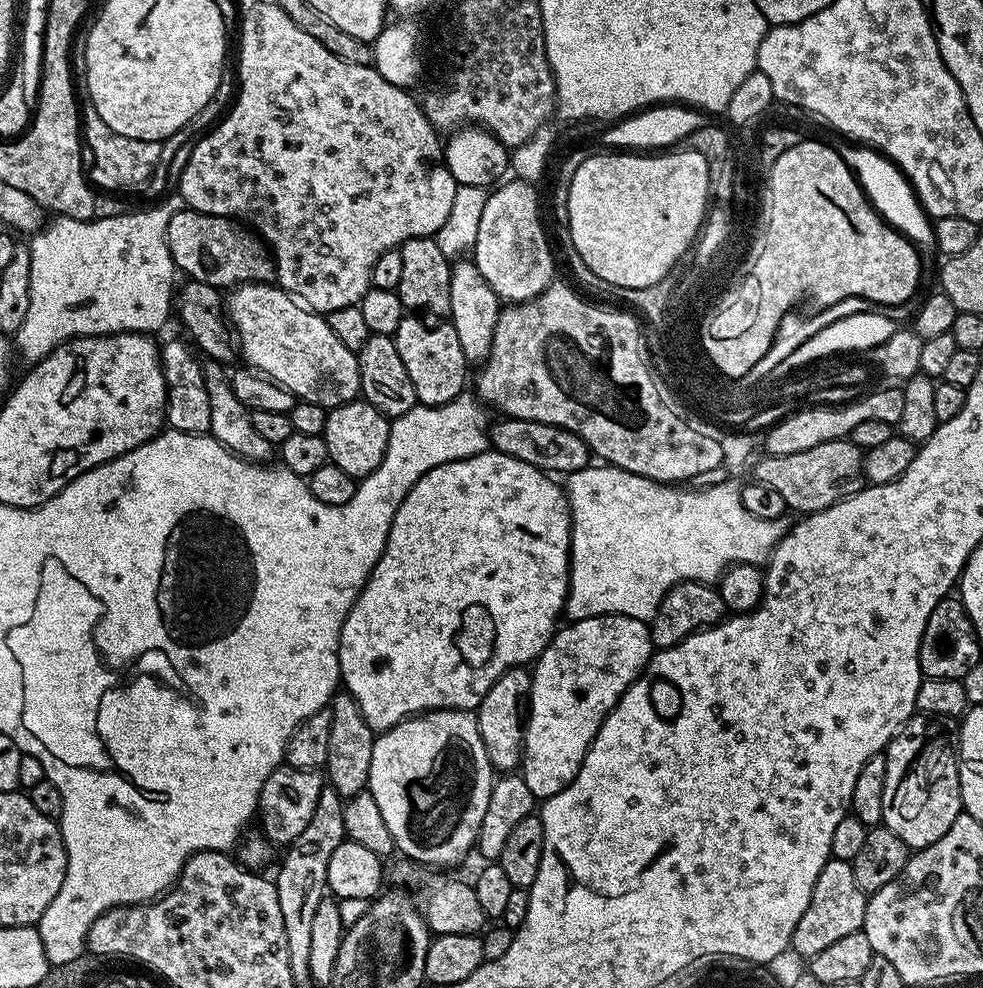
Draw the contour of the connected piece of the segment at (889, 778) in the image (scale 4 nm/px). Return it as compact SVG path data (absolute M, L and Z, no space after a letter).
M913 715L888 743L883 757L886 762L883 827L894 830L909 850L938 842L954 826L954 818L962 814L957 721L950 716Z

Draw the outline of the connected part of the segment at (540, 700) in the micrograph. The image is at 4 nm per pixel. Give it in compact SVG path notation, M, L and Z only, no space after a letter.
M629 616L574 620L552 637L534 664L530 711L524 725L522 775L536 797L558 794L576 777L602 722L620 695L640 677L653 651L649 625Z

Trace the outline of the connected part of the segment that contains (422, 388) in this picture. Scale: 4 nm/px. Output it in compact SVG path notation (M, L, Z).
M405 315L394 339L398 354L402 354L402 362L406 365L406 374L410 374L410 382L414 382L417 401L438 406L465 391L464 375L470 371L470 365L462 354L458 334L451 322L436 322L433 328L428 324L431 323L425 322L419 315Z

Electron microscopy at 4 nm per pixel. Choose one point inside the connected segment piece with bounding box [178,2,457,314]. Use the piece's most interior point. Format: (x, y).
(333, 166)

